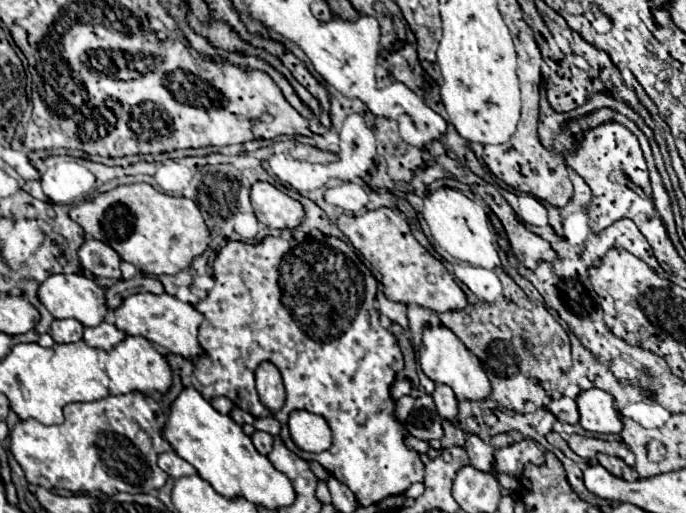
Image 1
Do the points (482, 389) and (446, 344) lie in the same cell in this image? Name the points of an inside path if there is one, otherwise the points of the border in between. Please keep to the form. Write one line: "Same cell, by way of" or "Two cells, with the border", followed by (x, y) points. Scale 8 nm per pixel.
Same cell, by way of (465, 364)

